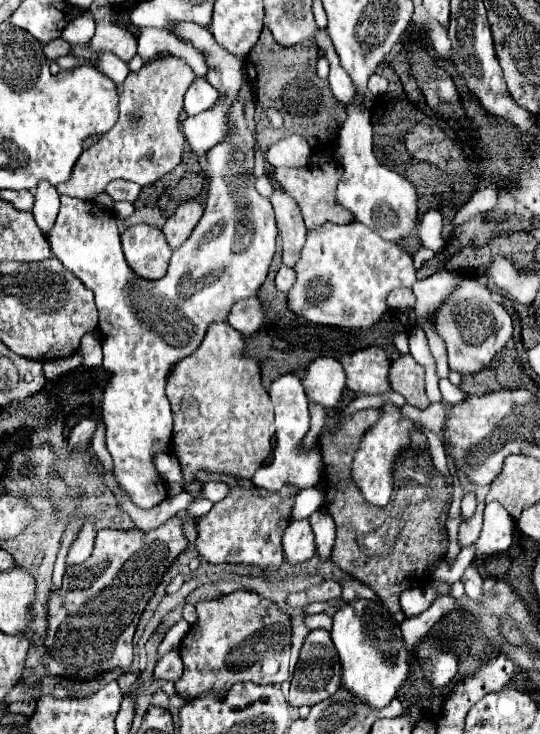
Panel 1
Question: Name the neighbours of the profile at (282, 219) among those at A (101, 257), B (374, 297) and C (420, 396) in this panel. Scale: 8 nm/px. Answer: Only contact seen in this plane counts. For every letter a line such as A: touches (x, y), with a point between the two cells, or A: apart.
A: touches (274, 218)
B: touches (301, 250)
C: apart

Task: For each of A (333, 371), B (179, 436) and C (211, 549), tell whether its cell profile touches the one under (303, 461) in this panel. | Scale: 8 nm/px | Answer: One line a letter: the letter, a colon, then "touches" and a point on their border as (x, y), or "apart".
A: touches (305, 392)
B: touches (273, 437)
C: touches (278, 489)

